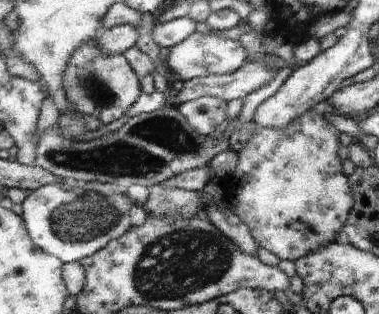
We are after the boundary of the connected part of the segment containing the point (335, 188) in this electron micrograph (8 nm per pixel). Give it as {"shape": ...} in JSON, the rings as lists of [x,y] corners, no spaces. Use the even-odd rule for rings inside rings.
{"shape":[[[314,108],[298,116],[284,128],[264,128],[257,125],[253,136],[237,152],[238,162],[234,172],[219,180],[230,210],[247,224],[259,245],[280,260],[295,262],[314,250],[335,243],[338,234],[349,221],[355,198],[349,176],[346,176],[343,167],[344,160],[338,154],[340,148],[340,131]]]}

